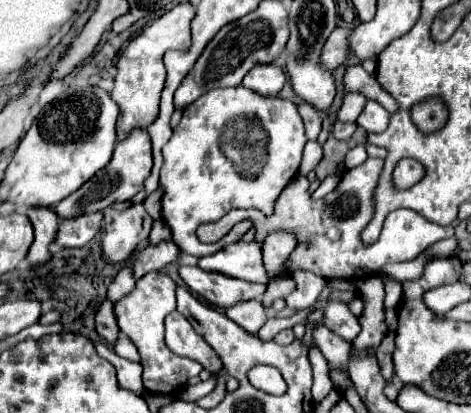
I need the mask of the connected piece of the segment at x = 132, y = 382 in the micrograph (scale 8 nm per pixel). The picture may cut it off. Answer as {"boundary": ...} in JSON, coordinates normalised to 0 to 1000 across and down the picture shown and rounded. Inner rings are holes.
{"boundary":[[[208,831],[204,835],[208,855],[229,869],[242,889],[246,889],[246,903],[251,903],[251,923],[263,942],[280,947],[280,952],[293,952],[301,956],[306,952],[306,932],[301,932],[301,884],[297,879],[280,879],[272,869],[259,869],[242,855],[242,845],[225,840],[221,831]]]}

